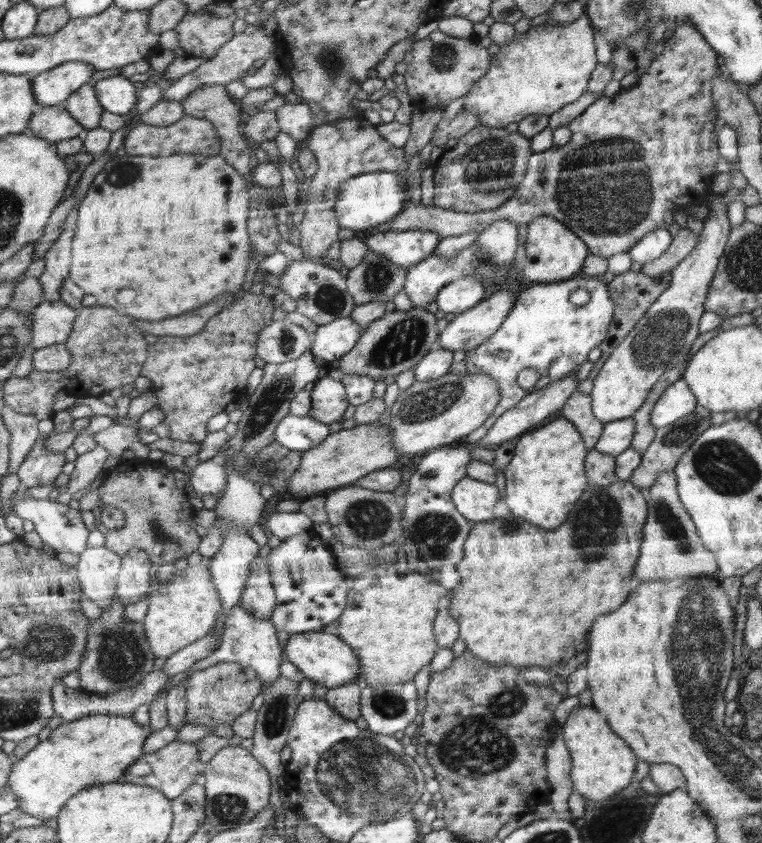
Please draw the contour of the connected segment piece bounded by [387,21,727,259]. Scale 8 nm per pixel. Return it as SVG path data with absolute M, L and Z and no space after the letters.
M690 22L682 23L675 26L673 36L664 41L664 49L659 55L654 56L654 60L650 63L650 67L638 77L637 83L628 87L622 88L614 96L602 95L596 102L593 102L572 122L569 122L568 127L571 130L570 140L561 147L553 147L539 153L533 153L529 158L528 172L525 174L525 180L518 185L516 192L509 198L504 205L497 209L478 212L454 212L453 210L443 209L434 205L426 205L423 203L410 203L405 210L398 214L394 220L388 224L387 232L402 232L404 230L420 229L422 231L436 231L442 235L442 238L449 236L458 236L471 230L479 230L482 232L488 225L494 224L497 220L504 219L513 222L516 226L520 224L529 224L538 217L550 215L564 223L574 234L585 240L592 254L604 257L606 259L614 257L614 254L620 254L632 249L645 234L653 233L654 230L668 229L672 220L672 212L674 210L688 211L692 204L700 205L707 204L707 198L704 194L708 194L711 190L710 182L704 182L708 178L712 178L714 172L714 164L720 160L720 150L716 150L716 134L714 134L714 122L710 122L710 118L716 116L716 104L713 102L713 78L727 71L720 69L722 66L719 54L709 45L709 42L702 36L702 33Z

